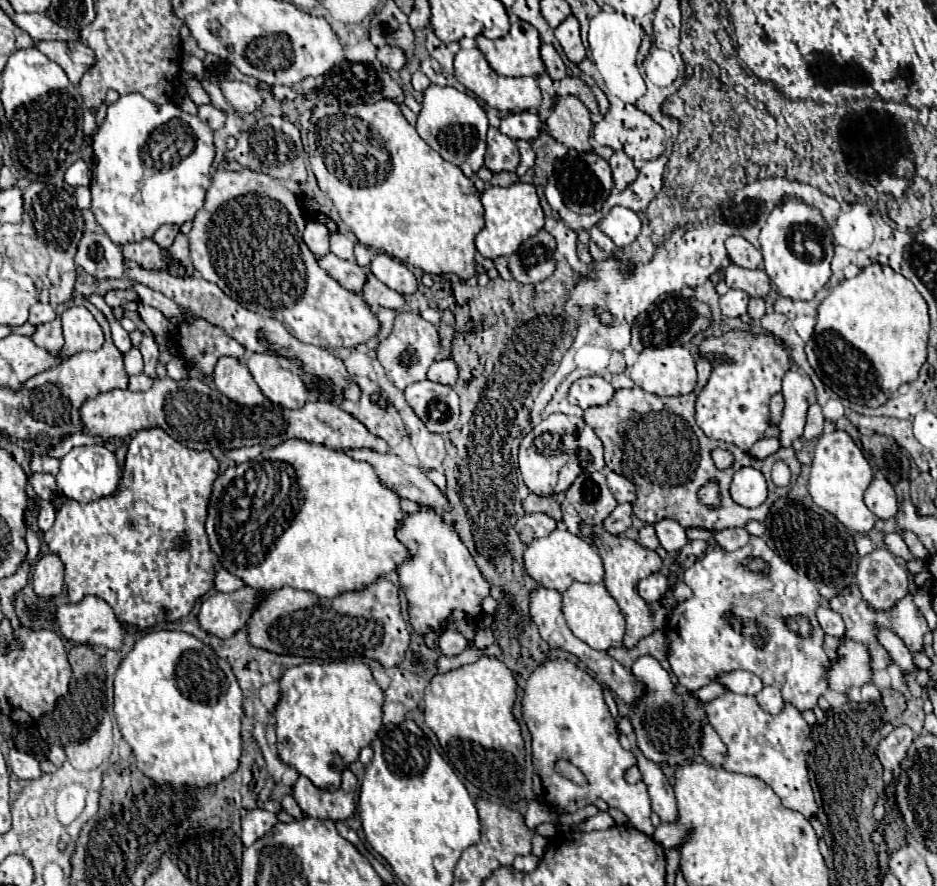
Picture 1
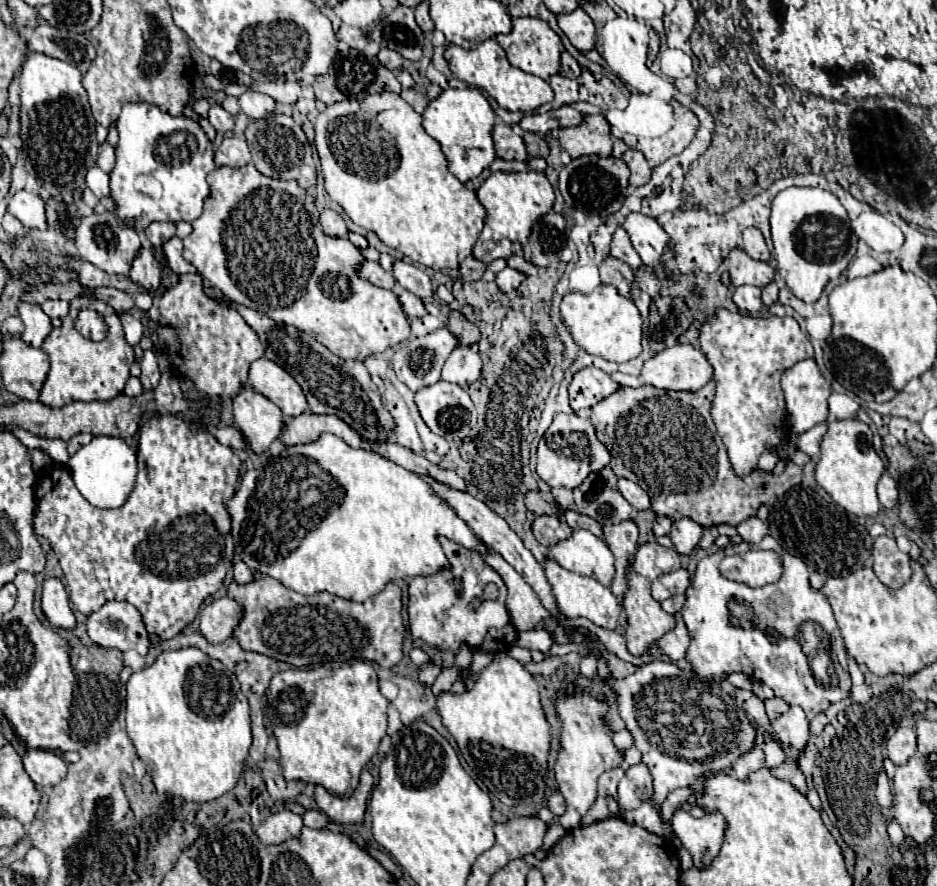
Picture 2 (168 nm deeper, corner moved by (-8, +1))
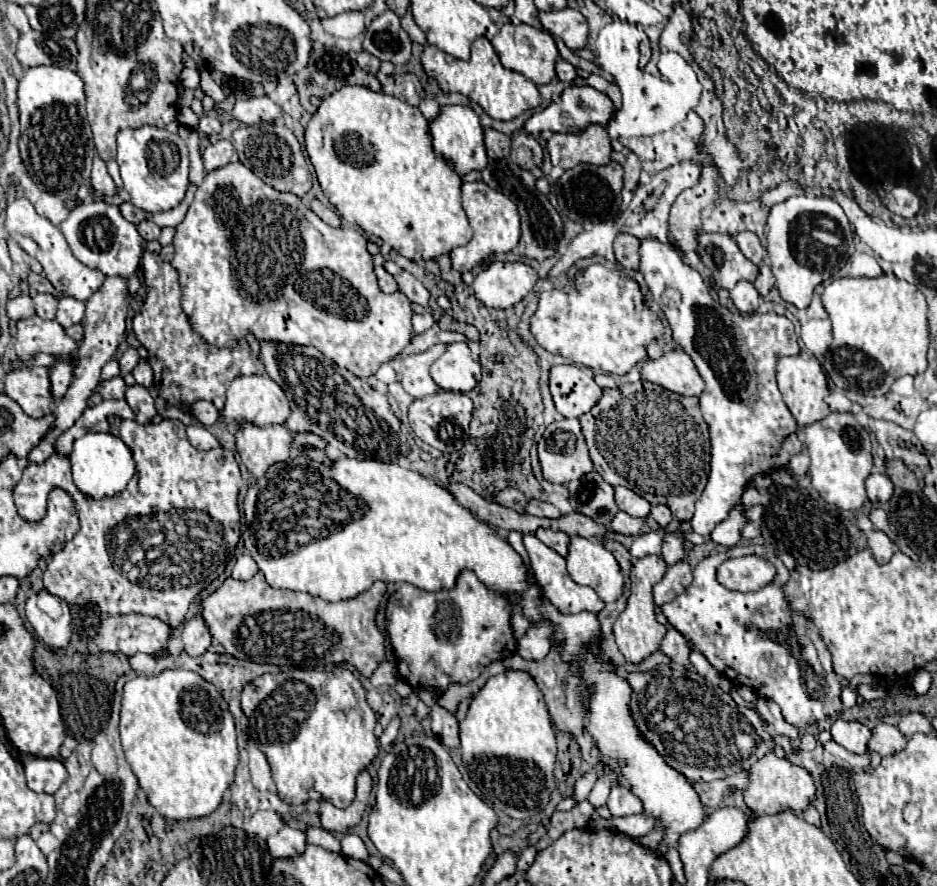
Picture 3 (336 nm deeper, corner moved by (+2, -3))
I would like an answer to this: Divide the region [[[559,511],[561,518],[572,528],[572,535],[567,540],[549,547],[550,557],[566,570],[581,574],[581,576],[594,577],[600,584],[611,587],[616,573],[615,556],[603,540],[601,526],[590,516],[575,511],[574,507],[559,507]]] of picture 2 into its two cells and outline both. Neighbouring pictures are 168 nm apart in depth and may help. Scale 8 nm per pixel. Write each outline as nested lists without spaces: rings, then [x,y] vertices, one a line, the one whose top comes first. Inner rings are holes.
[[[559,507],[561,518],[568,523],[570,528],[573,530],[589,530],[598,538],[603,539],[602,528],[599,526],[598,522],[594,521],[590,516],[585,516],[585,514],[580,514],[575,511],[574,507]]]
[[[573,530],[570,538],[549,547],[549,555],[566,570],[594,577],[600,584],[611,587],[616,573],[614,553],[589,530]]]

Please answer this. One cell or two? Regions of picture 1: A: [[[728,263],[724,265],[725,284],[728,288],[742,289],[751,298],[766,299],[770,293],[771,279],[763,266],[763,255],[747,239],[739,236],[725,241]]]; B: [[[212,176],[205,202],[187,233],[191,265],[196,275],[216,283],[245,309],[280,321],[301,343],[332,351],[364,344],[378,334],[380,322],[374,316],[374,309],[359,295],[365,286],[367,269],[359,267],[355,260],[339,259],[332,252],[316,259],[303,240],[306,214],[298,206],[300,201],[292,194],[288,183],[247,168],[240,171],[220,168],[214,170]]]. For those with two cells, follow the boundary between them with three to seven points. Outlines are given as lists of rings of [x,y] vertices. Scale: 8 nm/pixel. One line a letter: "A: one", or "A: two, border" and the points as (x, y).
A: two, border (728, 263), (738, 264), (744, 268), (761, 267)
B: two, border (317, 260), (317, 264), (342, 286), (348, 290), (358, 292)

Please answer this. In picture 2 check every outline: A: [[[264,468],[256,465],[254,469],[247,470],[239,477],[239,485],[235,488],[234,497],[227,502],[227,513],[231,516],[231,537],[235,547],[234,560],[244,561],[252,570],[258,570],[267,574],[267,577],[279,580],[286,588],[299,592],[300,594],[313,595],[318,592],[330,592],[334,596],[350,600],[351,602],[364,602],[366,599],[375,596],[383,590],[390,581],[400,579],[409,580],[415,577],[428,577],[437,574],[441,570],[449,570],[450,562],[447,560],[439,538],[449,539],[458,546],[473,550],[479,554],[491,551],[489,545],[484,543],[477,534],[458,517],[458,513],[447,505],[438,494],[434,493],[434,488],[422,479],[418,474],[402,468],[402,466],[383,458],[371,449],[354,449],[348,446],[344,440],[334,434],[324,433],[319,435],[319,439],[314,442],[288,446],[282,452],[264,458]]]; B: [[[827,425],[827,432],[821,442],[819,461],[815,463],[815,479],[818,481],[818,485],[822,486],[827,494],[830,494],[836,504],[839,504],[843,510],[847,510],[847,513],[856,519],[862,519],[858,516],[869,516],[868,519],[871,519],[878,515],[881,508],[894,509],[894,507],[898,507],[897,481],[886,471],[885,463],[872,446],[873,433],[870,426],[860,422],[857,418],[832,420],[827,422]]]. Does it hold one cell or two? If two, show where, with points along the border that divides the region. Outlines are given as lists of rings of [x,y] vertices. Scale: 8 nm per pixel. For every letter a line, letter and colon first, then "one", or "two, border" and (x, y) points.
A: one
B: two, border (885, 469), (876, 484), (876, 495), (882, 507)

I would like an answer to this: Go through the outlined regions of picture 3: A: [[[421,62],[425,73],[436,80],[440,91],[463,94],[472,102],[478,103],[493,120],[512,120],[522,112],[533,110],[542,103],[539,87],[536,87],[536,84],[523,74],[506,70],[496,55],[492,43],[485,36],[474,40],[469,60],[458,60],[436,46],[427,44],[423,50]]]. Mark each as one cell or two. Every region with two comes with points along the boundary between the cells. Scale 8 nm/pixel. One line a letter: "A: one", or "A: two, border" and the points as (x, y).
A: one

